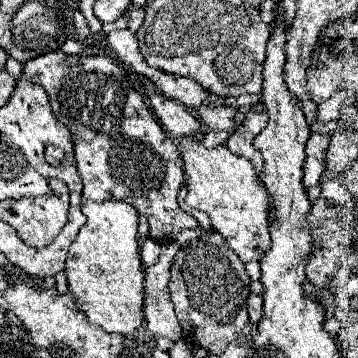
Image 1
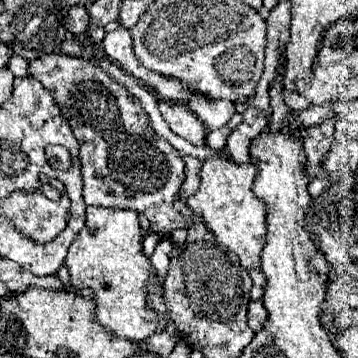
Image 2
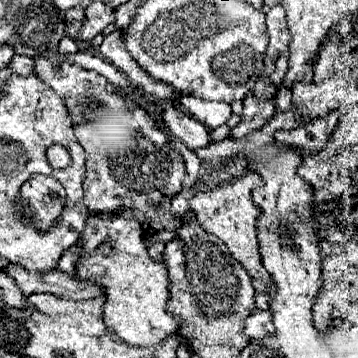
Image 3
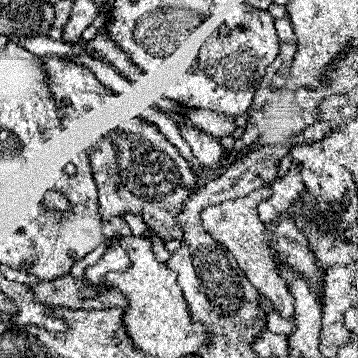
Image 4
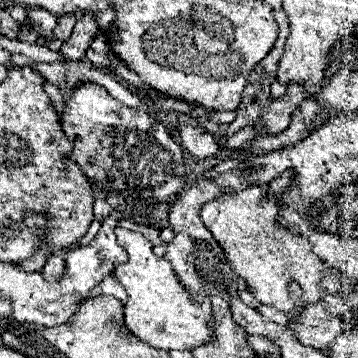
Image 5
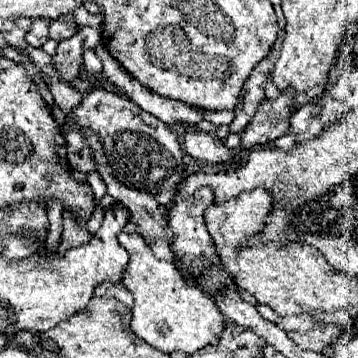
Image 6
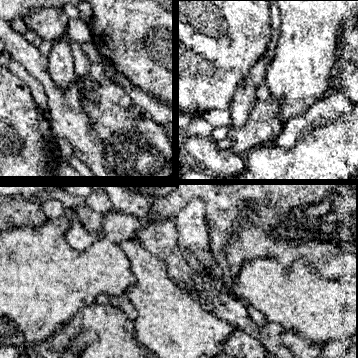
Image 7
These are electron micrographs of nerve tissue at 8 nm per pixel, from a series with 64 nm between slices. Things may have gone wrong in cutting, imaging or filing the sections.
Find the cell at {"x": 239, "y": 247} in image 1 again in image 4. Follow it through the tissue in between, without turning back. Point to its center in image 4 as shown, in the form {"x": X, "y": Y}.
{"x": 259, "y": 249}

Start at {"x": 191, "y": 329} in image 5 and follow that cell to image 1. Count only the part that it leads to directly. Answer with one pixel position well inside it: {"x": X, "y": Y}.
{"x": 105, "y": 267}

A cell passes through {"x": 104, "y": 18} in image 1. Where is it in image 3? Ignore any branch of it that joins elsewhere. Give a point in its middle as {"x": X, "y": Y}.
{"x": 98, "y": 16}

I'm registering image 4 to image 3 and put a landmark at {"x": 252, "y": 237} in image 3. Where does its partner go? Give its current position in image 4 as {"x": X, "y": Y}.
{"x": 258, "y": 245}

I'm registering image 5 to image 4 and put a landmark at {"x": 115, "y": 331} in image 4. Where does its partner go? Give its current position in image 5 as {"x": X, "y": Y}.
{"x": 106, "y": 319}

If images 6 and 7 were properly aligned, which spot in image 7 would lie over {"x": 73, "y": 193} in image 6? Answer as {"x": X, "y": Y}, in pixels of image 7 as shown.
{"x": 73, "y": 200}

